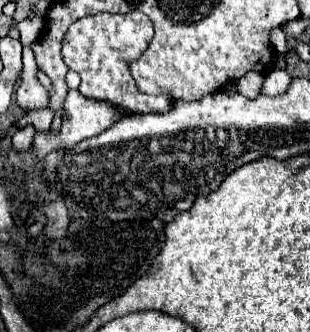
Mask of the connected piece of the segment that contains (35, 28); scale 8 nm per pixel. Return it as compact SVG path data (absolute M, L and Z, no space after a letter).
M33 17L33 19L23 19L23 21L17 21L17 29L19 29L19 33L21 33L21 43L23 45L31 45L35 39L37 39L37 35L41 33L41 29L43 29L43 17Z

